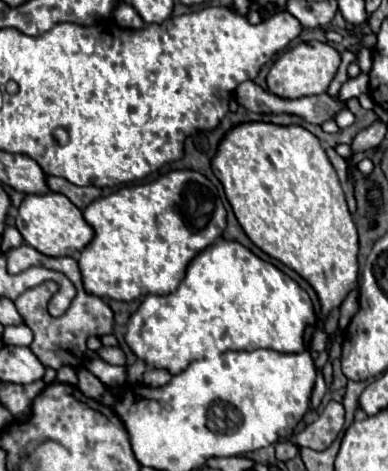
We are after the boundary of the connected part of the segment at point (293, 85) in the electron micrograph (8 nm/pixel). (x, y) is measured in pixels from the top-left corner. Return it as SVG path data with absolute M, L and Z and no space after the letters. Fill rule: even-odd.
M302 42L290 50L286 50L270 68L266 84L268 90L280 98L304 98L322 94L328 90L328 84L332 82L336 70L340 66L340 54L326 42Z

